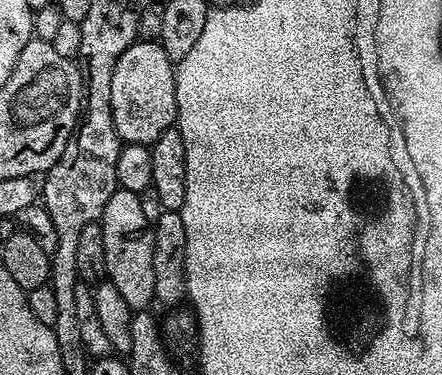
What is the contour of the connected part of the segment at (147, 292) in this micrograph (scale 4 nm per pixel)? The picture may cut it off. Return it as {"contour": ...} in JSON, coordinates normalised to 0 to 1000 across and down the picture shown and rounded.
{"contour":[[[269,501],[253,517],[253,528],[244,528],[244,549],[235,549],[226,595],[235,635],[240,747],[262,763],[262,773],[271,773],[271,787],[281,805],[290,805],[294,824],[337,824],[351,808],[353,773],[353,741],[344,731],[348,624],[335,581],[326,581],[314,515]]]}

